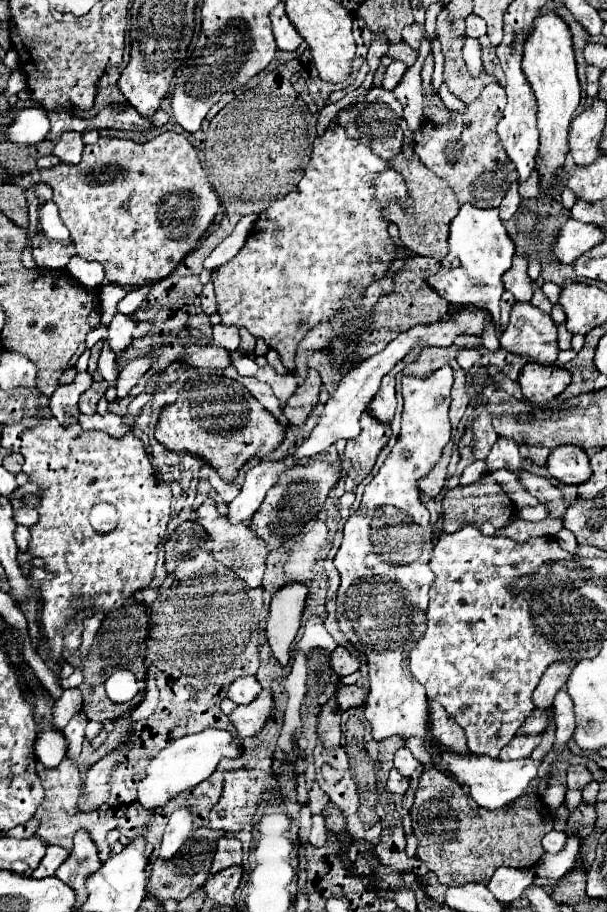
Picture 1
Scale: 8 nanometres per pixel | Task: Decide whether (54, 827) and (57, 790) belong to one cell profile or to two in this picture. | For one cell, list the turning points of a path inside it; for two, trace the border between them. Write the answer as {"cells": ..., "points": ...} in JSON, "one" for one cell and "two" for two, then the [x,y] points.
{"cells":"one","points":[[57,829]]}

